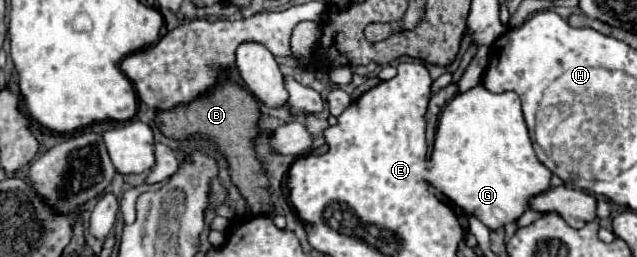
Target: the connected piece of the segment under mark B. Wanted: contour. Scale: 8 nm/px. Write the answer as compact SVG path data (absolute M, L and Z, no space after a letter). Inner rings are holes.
M220 73L218 83L208 91L204 97L198 97L196 101L176 105L176 109L166 109L156 113L156 127L162 131L162 135L170 139L186 139L190 135L204 135L218 143L220 151L226 155L230 169L232 169L232 181L238 185L240 193L250 203L250 209L254 215L272 215L272 199L270 199L270 181L266 171L262 169L262 163L258 159L258 153L254 149L256 137L260 137L258 119L260 119L258 101L252 93L248 93L242 85L232 81L226 73Z

